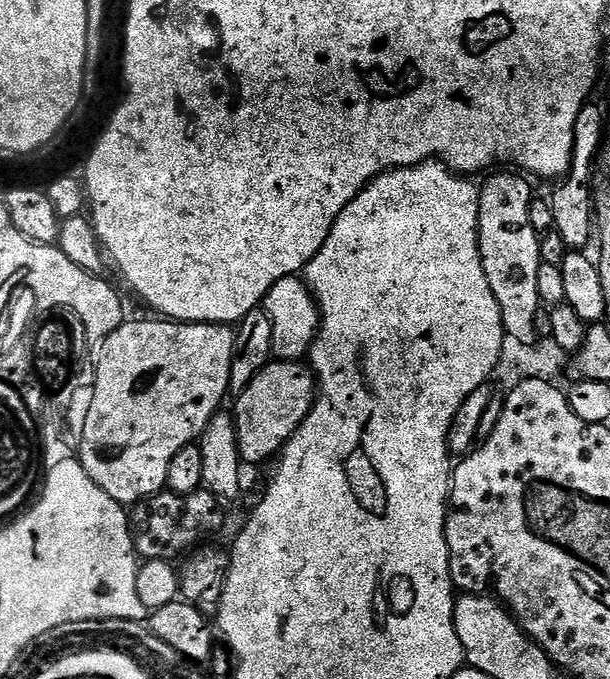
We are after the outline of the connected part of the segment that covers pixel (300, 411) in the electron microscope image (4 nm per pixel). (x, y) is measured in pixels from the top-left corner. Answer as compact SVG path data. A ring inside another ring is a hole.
M276 360L257 374L246 390L235 397L234 419L241 461L245 465L260 464L277 455L288 443L298 426L310 414L316 400L318 381L304 362Z

